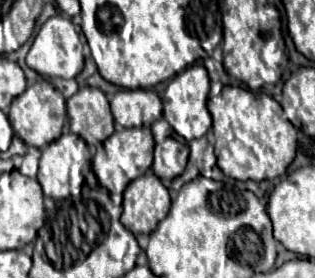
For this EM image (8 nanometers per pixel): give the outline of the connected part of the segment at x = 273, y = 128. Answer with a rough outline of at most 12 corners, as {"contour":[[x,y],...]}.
{"contour":[[267,94],[207,102],[217,166],[235,180],[289,168],[297,130]]}

